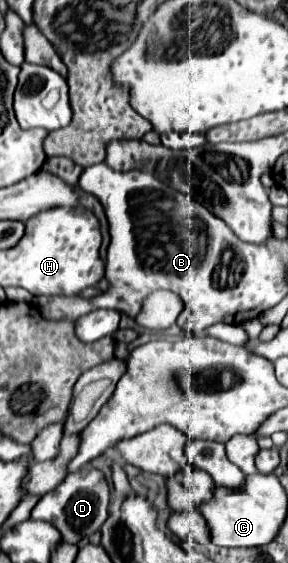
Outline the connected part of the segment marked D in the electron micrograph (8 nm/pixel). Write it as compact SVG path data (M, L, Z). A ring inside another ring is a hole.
M85 466L79 472L69 474L55 490L41 496L31 510L31 520L51 522L63 534L67 544L77 544L81 538L89 538L101 528L101 524L107 520L107 504L109 486L103 482L103 474L93 466Z

